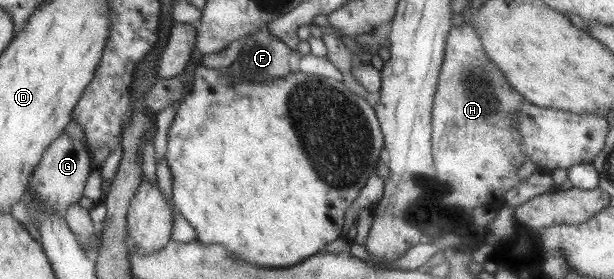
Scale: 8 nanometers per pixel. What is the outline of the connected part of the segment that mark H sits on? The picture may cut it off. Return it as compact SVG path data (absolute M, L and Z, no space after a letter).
M472 23L452 27L445 52L432 106L435 178L445 182L451 194L442 200L459 211L480 206L498 210L507 206L504 194L520 183L518 170L526 161L526 154L513 122L528 100L507 84L507 78L485 52Z

